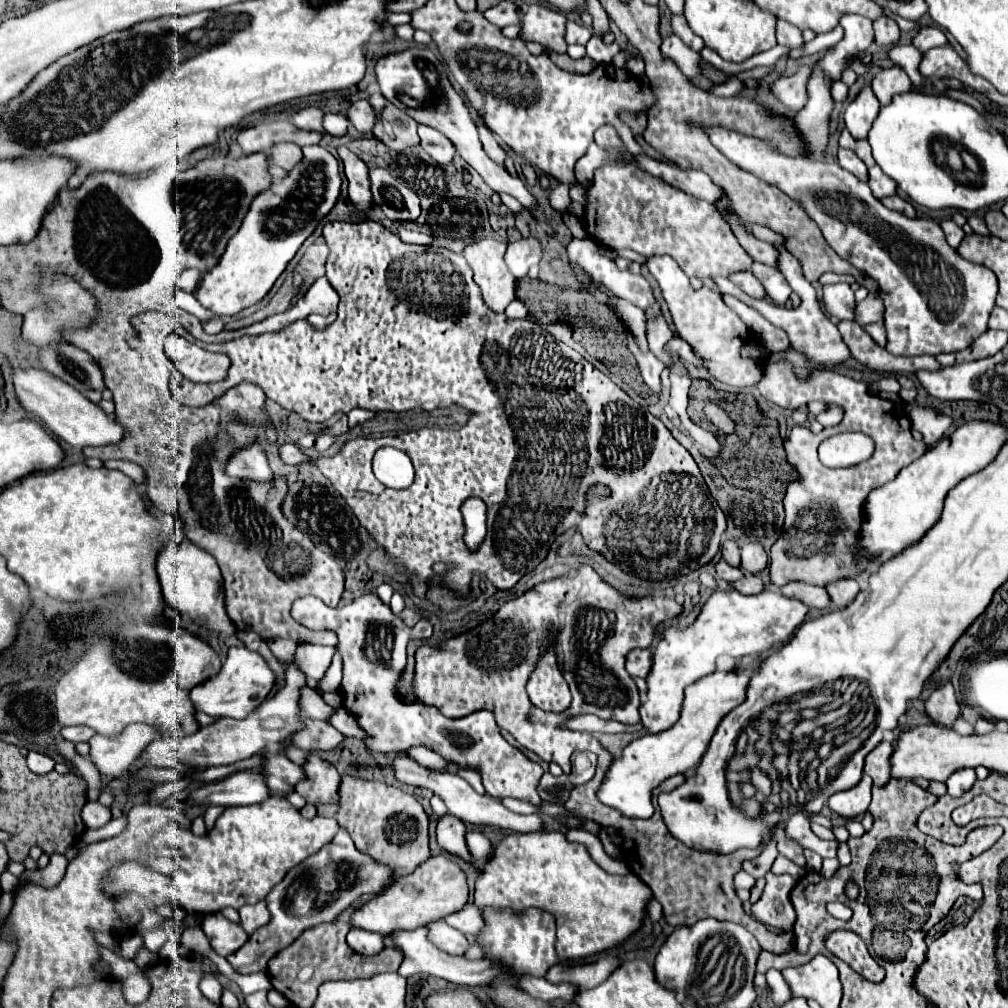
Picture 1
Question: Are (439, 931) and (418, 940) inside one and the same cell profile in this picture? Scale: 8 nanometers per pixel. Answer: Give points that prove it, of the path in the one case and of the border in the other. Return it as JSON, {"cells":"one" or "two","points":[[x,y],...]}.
{"cells":"two","points":[[427,926],[430,940],[440,950],[454,956],[464,956]]}

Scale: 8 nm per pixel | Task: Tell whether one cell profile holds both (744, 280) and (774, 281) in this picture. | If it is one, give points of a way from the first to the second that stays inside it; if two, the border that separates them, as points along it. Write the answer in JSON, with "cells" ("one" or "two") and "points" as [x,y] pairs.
{"cells":"two","points":[[751,271],[751,273],[754,273],[754,276],[758,278],[758,280],[762,282],[762,284],[764,285],[764,288],[767,292],[767,298]]}

